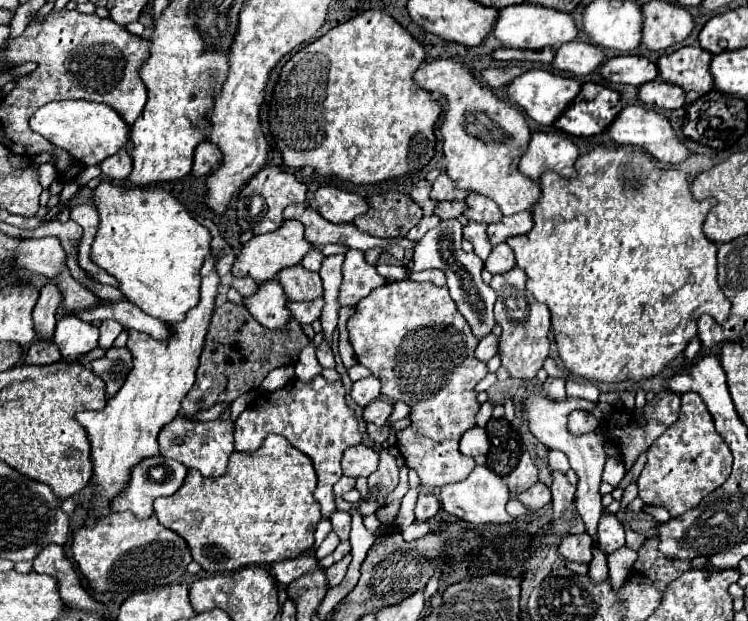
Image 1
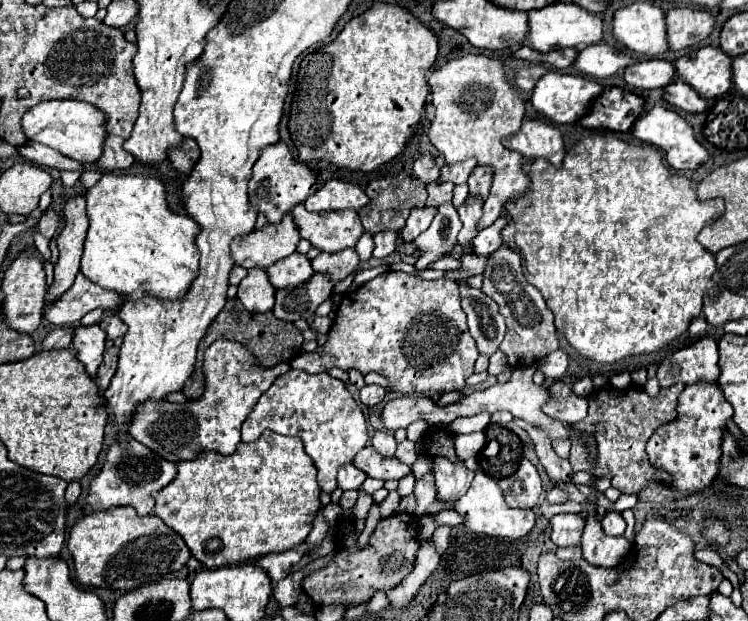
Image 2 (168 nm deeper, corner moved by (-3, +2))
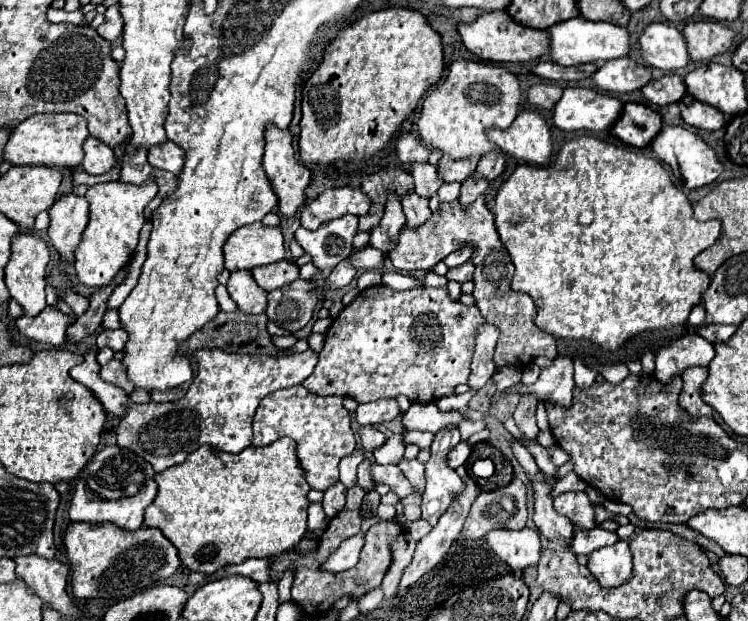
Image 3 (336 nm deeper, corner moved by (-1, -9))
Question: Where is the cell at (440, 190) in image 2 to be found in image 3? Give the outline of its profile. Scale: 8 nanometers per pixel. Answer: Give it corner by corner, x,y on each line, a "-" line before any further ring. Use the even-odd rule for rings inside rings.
413,163
411,175
415,181
417,195
425,197
425,199
431,199
439,191
439,187
443,185
443,181
437,177
437,167
431,163
425,163
425,165

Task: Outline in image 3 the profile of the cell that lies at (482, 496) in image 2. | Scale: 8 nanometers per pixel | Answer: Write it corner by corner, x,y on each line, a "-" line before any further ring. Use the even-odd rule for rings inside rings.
523,527
519,531
493,529
485,535
485,541
515,573
539,561
539,533
535,529

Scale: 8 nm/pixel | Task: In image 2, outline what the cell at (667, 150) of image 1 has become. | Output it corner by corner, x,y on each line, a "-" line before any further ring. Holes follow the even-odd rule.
655,106
651,110
645,110
637,118
637,122
633,126
633,134
647,144
655,144
655,146
663,148
667,154
667,162
675,170
697,170
699,166
703,166
709,160
709,152
695,140
691,124
685,118
681,118
677,112
667,110
663,106

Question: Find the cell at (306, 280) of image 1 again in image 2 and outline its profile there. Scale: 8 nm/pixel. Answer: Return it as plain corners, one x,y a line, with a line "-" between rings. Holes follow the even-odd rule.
295,252
293,256
279,260
277,264
271,264
269,268
265,268
265,272
275,288
295,288
311,278
313,268
305,254

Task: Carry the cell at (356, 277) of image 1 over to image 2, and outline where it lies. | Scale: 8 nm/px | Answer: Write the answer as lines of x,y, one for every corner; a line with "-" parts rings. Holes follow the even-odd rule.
363,232
363,236
361,236
361,240
357,242
355,250
357,250
361,262
369,260
369,258
371,258
371,252
373,252
373,236
371,236
369,232

